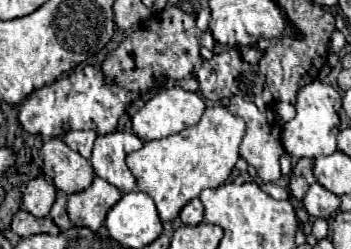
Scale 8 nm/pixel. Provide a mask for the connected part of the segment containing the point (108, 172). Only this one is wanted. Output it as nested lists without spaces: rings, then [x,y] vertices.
[[[114,131],[108,135],[98,135],[94,143],[94,151],[90,157],[90,163],[94,167],[94,173],[108,181],[110,185],[118,187],[120,193],[130,193],[136,189],[136,177],[126,165],[126,155],[130,151],[136,151],[144,145],[140,137],[134,133]]]

